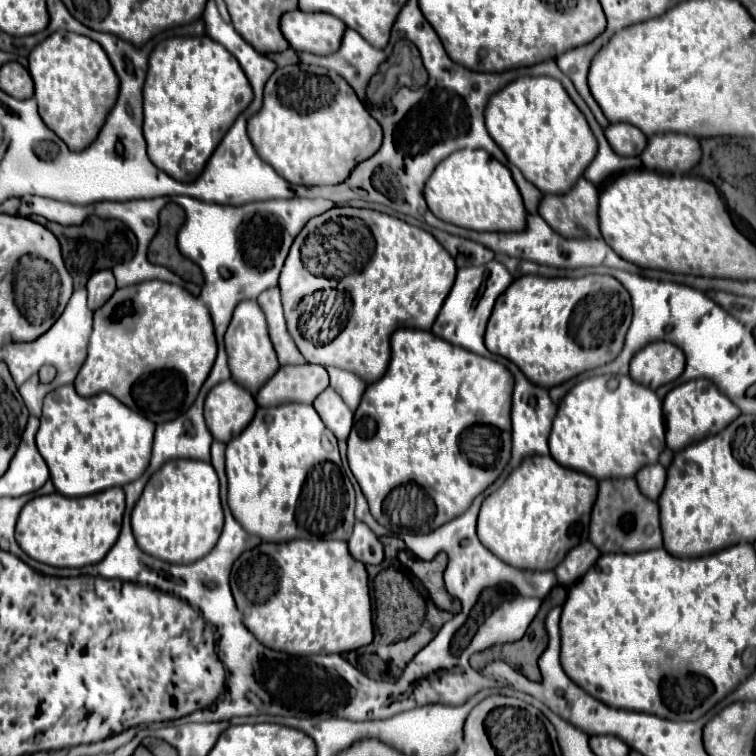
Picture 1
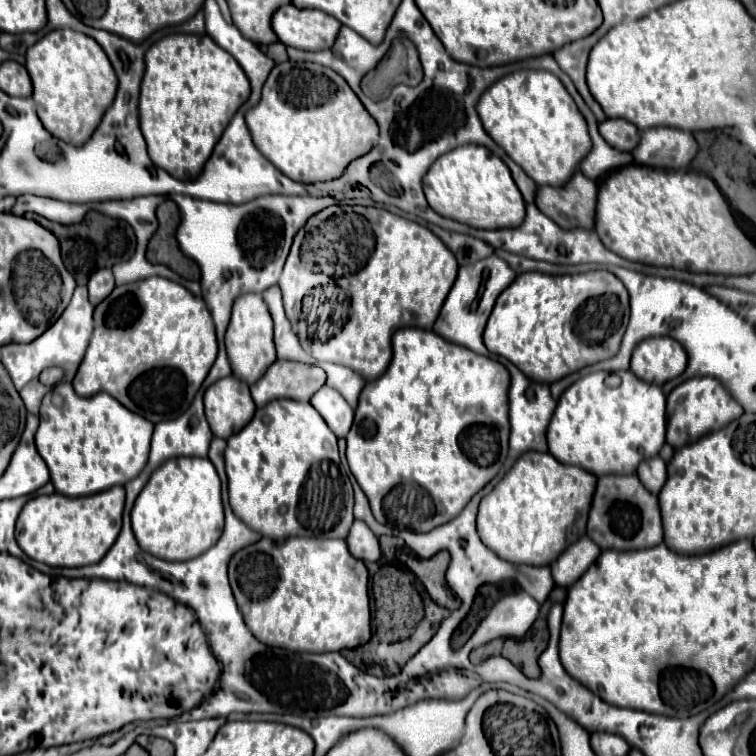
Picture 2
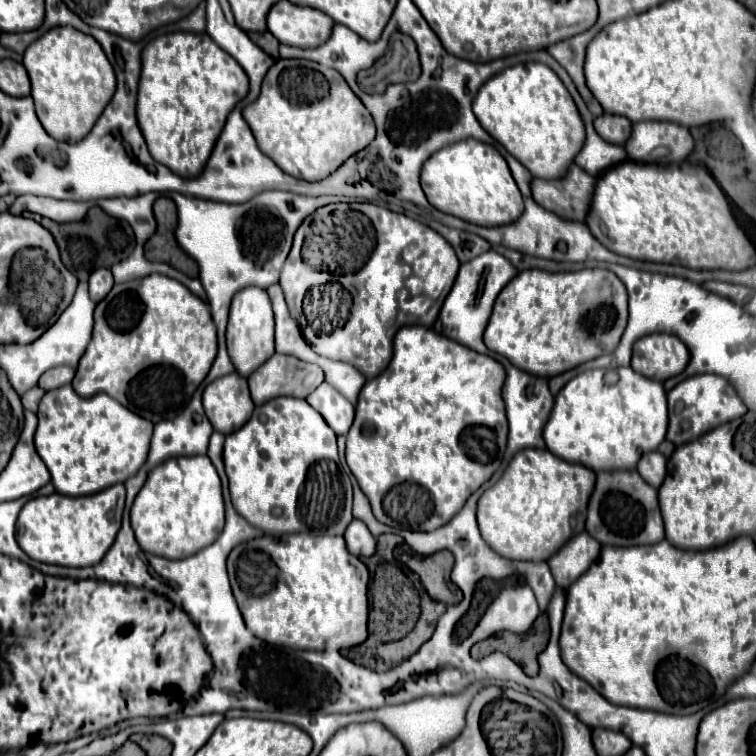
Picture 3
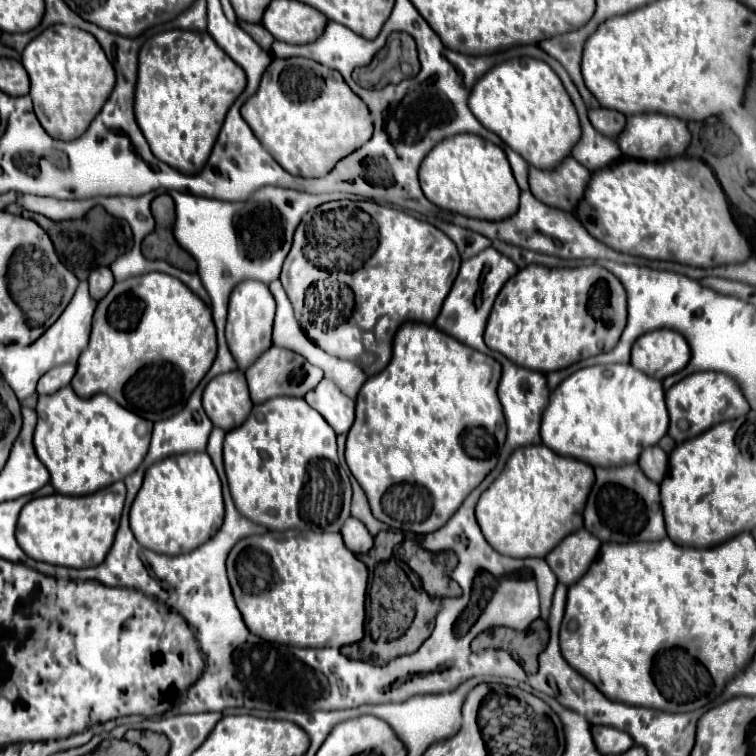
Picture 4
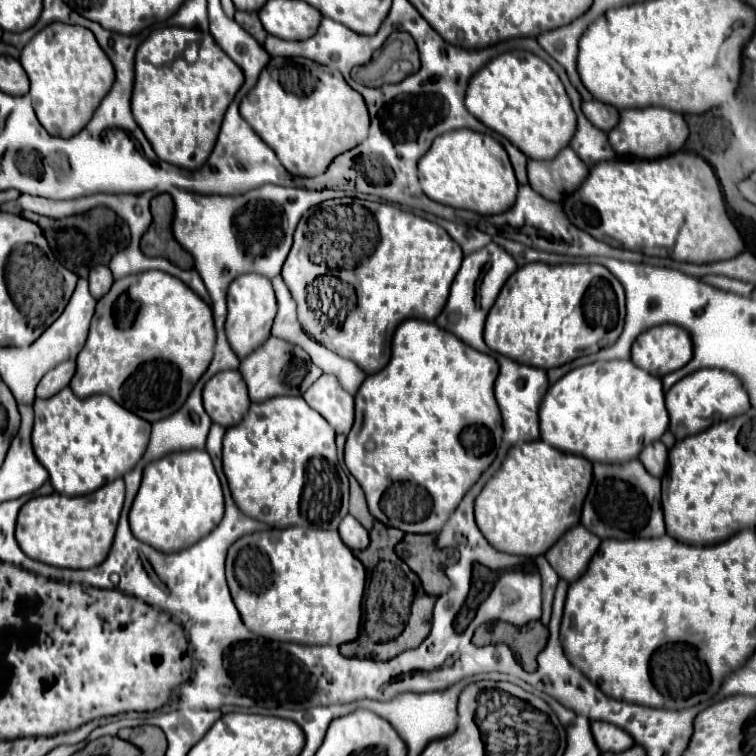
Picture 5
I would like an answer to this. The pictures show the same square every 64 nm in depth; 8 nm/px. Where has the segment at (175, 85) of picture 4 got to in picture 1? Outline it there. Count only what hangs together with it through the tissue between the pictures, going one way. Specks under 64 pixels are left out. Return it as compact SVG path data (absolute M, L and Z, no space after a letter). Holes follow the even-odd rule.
M208 36L166 38L148 58L144 82L144 138L148 156L168 176L194 182L236 116L252 102L252 86L240 64Z

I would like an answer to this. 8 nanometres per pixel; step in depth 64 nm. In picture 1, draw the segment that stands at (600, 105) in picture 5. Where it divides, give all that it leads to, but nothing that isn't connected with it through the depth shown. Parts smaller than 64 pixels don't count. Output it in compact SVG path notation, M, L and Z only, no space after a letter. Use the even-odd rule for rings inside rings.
M626 122L610 124L608 128L604 128L604 136L608 138L610 146L614 146L616 154L624 156L640 156L640 150L644 150L646 142L646 134Z

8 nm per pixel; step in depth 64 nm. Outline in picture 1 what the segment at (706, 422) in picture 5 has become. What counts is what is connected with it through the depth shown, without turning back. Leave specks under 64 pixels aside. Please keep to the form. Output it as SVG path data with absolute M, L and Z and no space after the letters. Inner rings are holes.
M706 378L690 380L674 390L670 390L664 398L664 416L666 416L666 446L672 452L682 450L684 446L706 438L708 434L718 434L732 420L740 416L740 408L718 390L718 386Z

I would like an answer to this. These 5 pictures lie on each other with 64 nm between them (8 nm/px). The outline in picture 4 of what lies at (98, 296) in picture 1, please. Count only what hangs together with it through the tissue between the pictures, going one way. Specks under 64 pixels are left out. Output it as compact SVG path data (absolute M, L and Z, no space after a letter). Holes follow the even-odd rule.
M98 266L98 268L94 268L90 272L88 282L90 282L90 294L92 294L92 298L100 300L114 286L114 276L112 276L108 266Z

